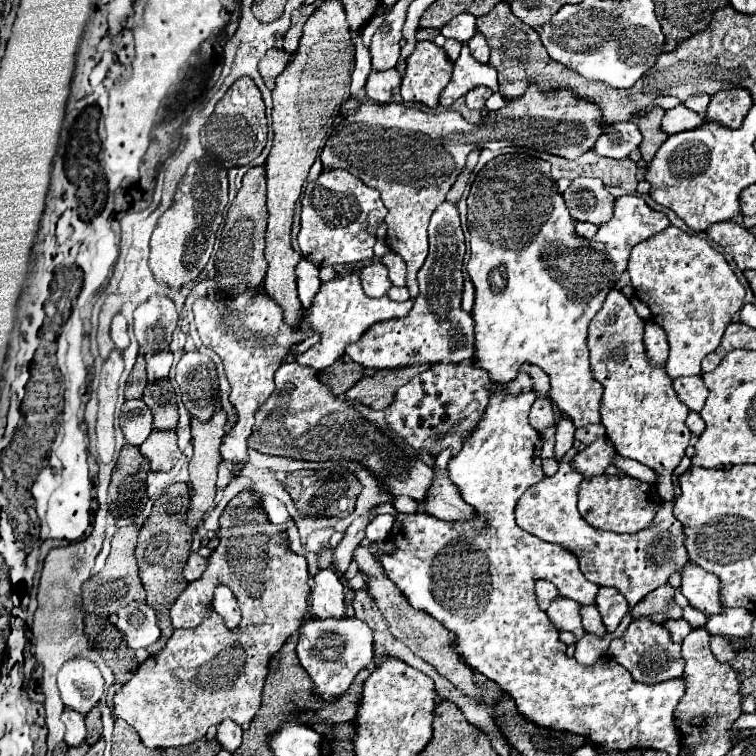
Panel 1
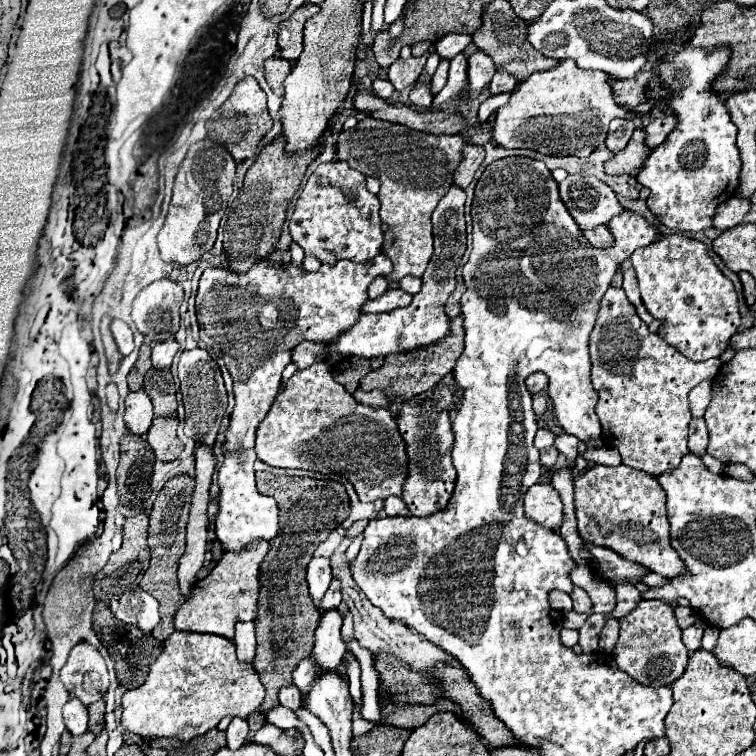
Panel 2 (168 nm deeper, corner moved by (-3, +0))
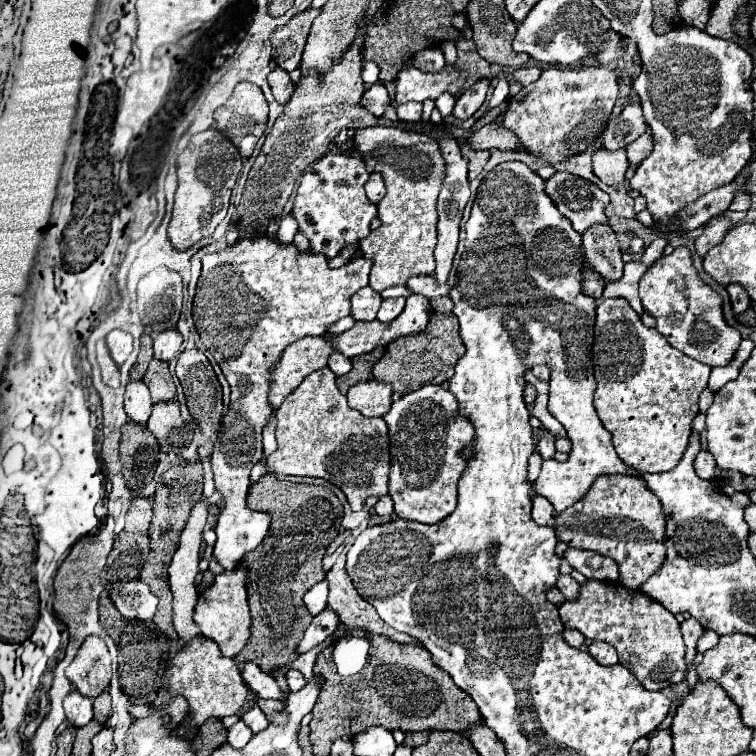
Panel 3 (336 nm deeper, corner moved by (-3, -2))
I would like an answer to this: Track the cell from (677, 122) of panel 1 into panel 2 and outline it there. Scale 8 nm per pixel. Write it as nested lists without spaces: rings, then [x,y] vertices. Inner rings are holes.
[[[660,115],[652,119],[646,127],[646,145],[648,147],[658,147],[676,127],[676,117],[674,115]]]

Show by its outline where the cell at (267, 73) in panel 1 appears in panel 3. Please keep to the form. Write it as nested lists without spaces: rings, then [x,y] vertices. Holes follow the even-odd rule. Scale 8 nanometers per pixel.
[[[274,69],[270,75],[268,75],[268,83],[270,83],[270,89],[272,89],[272,95],[278,103],[288,103],[292,91],[294,91],[294,83],[290,81],[288,73],[284,69]]]

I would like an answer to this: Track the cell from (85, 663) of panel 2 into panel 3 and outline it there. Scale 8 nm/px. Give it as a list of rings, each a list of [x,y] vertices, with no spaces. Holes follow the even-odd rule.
[[[98,635],[86,637],[66,675],[82,695],[98,697],[112,677],[112,661],[104,639]]]

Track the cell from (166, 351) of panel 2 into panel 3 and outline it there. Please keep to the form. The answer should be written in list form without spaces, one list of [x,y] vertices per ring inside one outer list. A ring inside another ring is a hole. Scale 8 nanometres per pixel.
[[[168,329],[154,335],[154,357],[160,361],[172,361],[180,351],[182,335],[176,329]]]

